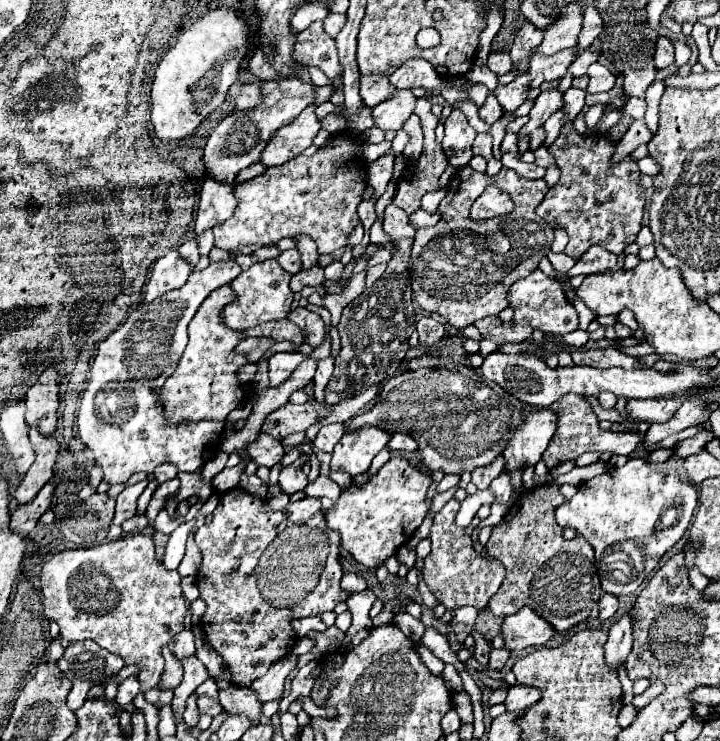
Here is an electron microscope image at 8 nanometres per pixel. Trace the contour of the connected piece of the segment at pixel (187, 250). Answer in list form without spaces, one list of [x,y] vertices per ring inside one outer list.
[[[195,238],[187,240],[185,244],[181,244],[181,246],[179,246],[179,252],[181,252],[181,256],[187,258],[193,266],[197,264],[197,260],[199,260],[199,250],[197,250],[197,240],[195,240]]]

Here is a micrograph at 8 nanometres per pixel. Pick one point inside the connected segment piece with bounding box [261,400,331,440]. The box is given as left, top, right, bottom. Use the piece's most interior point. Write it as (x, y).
(289, 418)

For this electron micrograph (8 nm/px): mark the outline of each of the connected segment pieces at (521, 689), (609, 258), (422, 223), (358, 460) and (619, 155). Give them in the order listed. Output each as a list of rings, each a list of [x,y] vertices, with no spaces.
[[[516,684],[507,691],[507,710],[525,710],[531,708],[533,704],[537,704],[541,700],[541,690],[533,688],[533,686],[521,686]]]
[[[593,246],[585,252],[585,256],[581,256],[581,260],[575,262],[575,266],[569,270],[569,276],[577,276],[577,274],[601,274],[601,272],[609,272],[611,268],[615,268],[617,264],[617,256],[607,252],[601,246]]]
[[[417,210],[415,214],[411,214],[411,226],[413,228],[429,228],[429,226],[435,226],[439,220],[441,220],[439,212],[429,214],[425,210]]]
[[[357,428],[345,432],[333,450],[331,470],[345,470],[351,476],[365,474],[371,460],[389,444],[391,434],[381,428]]]
[[[633,120],[631,126],[629,126],[629,130],[623,134],[623,138],[621,138],[619,144],[617,144],[617,150],[615,150],[615,154],[613,154],[613,162],[623,160],[623,158],[629,156],[637,146],[647,144],[651,138],[653,138],[653,134],[651,134],[651,130],[647,128],[645,120]]]

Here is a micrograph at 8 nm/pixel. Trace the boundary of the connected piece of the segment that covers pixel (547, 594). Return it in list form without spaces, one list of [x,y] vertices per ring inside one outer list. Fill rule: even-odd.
[[[541,484],[527,488],[513,502],[505,518],[493,528],[485,550],[501,560],[507,570],[507,578],[501,584],[497,596],[489,600],[493,616],[509,616],[523,606],[533,608],[541,618],[549,620],[557,632],[565,632],[571,626],[589,618],[593,604],[601,596],[601,584],[595,574],[593,548],[583,538],[563,538],[561,526],[555,522],[555,510],[565,504],[557,484]]]

